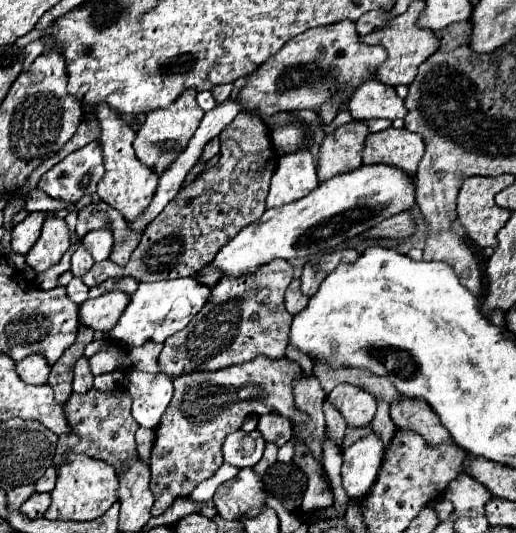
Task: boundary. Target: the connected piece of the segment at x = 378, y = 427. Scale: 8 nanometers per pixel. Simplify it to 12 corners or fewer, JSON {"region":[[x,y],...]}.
{"region":[[378,401],[372,429],[384,447],[390,445],[396,425],[386,401]]}

